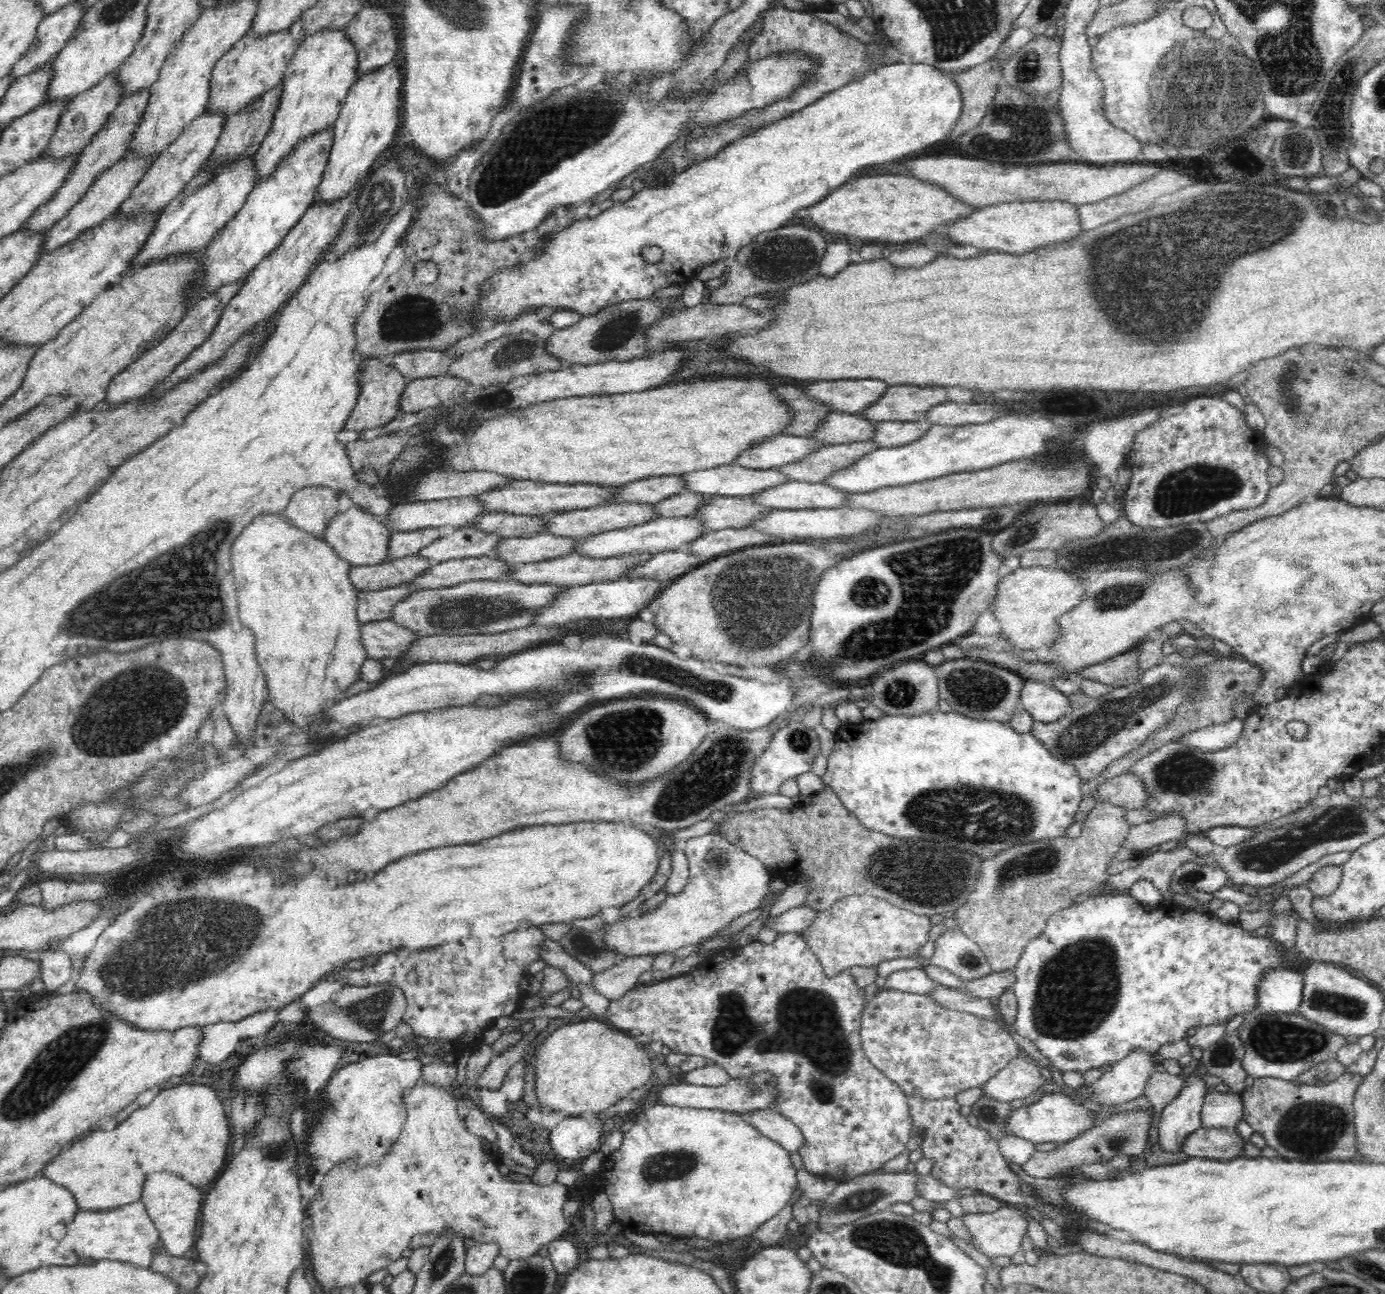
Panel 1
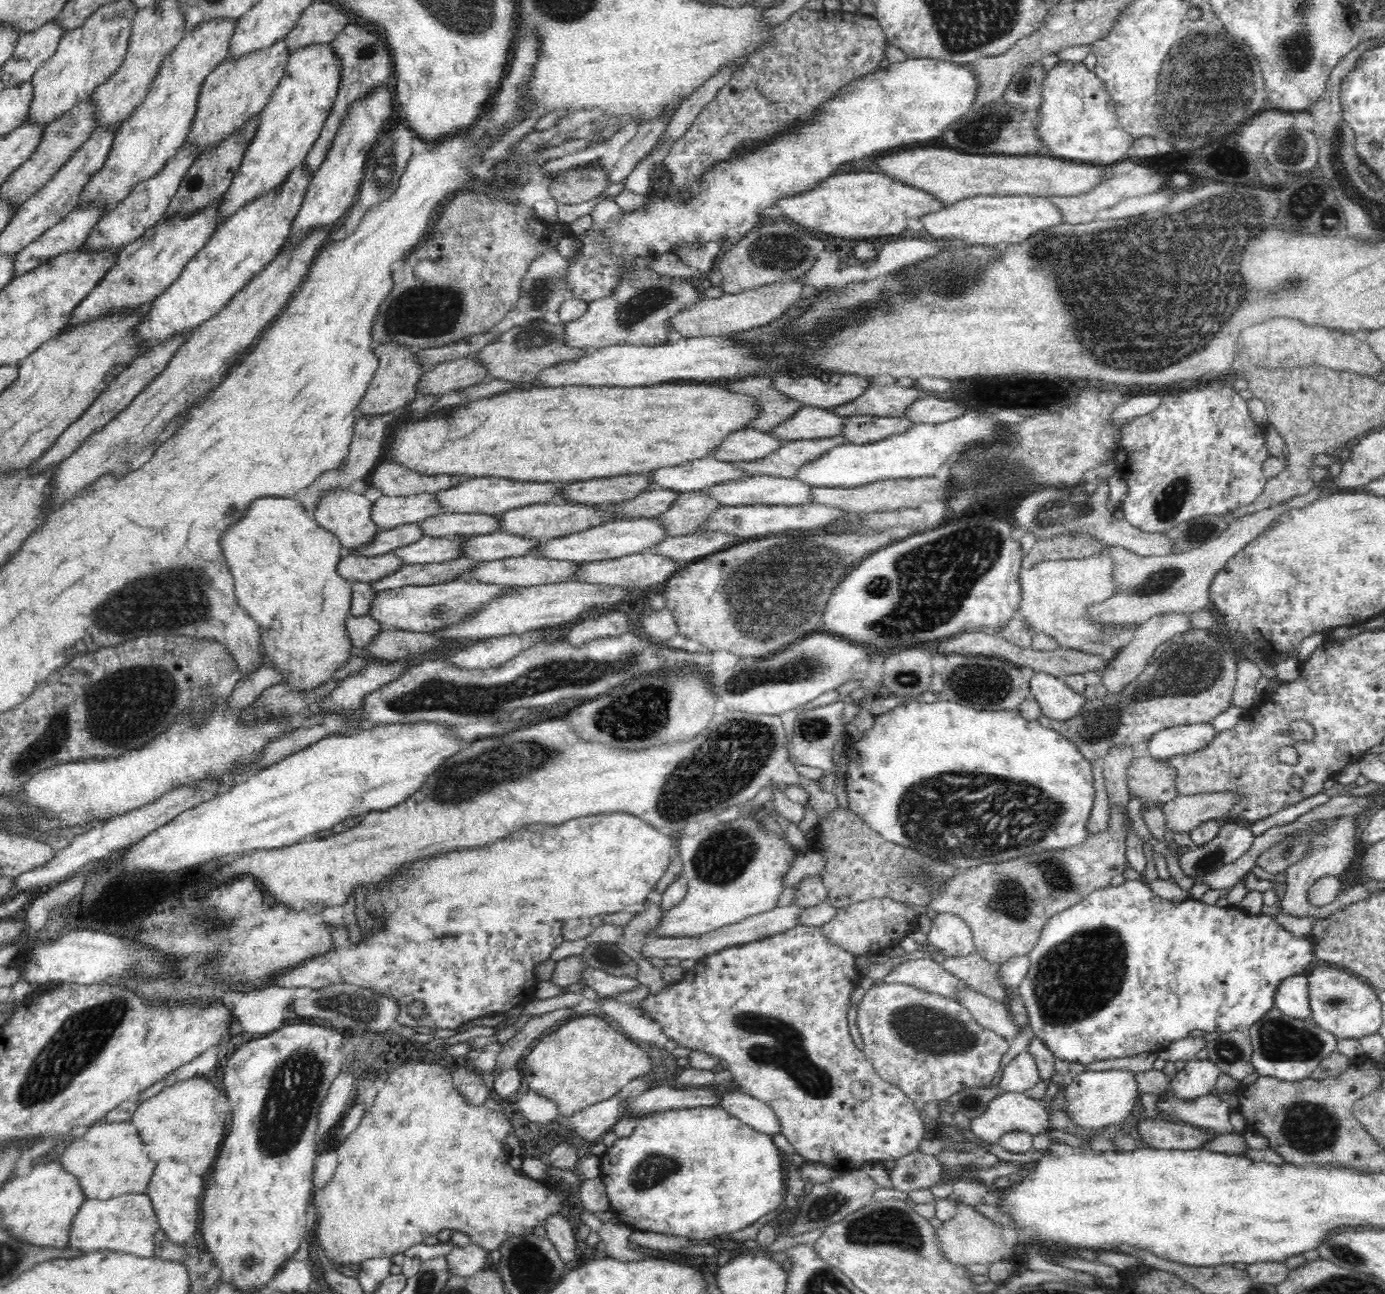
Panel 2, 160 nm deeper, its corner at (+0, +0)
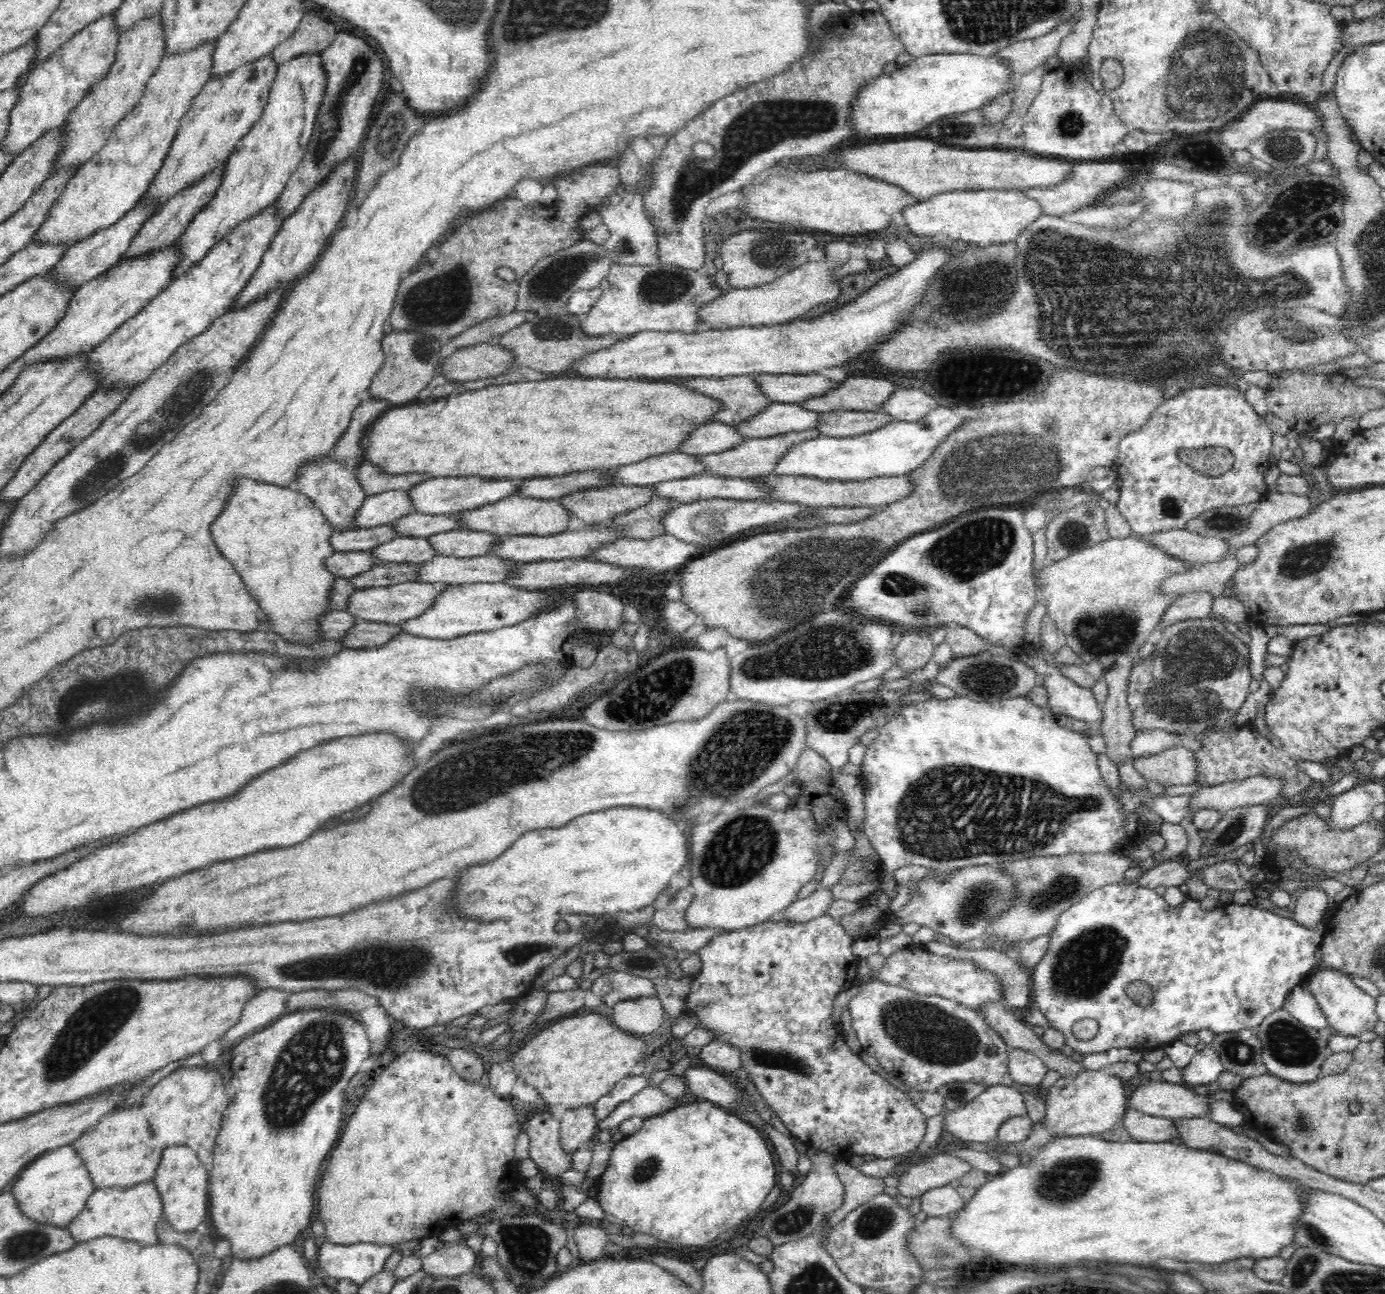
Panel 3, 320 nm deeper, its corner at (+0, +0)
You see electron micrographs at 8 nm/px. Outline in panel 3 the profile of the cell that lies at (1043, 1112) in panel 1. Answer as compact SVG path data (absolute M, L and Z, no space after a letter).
M992 1085L984 1089L976 1098L963 1107L947 1111L942 1126L945 1132L962 1141L990 1142L997 1138L999 1128L1008 1119L1027 1116L1027 1105L1023 1094L1013 1085Z

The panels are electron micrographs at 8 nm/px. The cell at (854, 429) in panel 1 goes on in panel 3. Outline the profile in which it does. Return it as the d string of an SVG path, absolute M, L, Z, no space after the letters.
M772 403L766 410L746 423L733 427L746 439L759 439L787 432L818 428L819 413L802 408L796 403Z

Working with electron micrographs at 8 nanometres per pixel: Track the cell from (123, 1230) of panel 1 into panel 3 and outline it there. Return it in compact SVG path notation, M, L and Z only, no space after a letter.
M152 1181L136 1184L130 1188L106 1188L95 1190L88 1198L85 1208L72 1220L68 1227L76 1243L87 1243L87 1240L101 1236L114 1236L118 1239L132 1240L141 1247L158 1244L156 1223L163 1218L163 1204L157 1186Z

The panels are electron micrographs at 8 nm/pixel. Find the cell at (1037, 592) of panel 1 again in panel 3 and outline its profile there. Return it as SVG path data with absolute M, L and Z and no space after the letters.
M1126 537L1126 538L1112 538L1104 539L1103 541L1094 543L1090 546L1084 546L1080 550L1074 550L1070 556L1062 558L1062 560L1052 562L1052 566L1046 566L1040 569L1040 582L1042 582L1042 588L1040 588L1040 596L1042 596L1042 602L1046 604L1048 612L1046 616L1052 616L1052 620L1056 622L1055 626L1064 634L1067 640L1067 645L1082 659L1082 662L1090 664L1090 662L1099 662L1101 666L1108 670L1113 661L1121 661L1122 659L1133 659L1137 656L1138 650L1148 642L1148 636L1152 630L1157 628L1157 625L1162 620L1164 613L1168 610L1168 606L1177 599L1176 595L1158 594L1156 588L1160 588L1160 582L1164 580L1166 576L1172 576L1173 573L1185 572L1186 569L1192 568L1193 563L1186 563L1178 559L1172 558L1172 555L1164 551L1160 551L1160 547L1152 546L1152 543L1144 542L1144 539L1140 537Z

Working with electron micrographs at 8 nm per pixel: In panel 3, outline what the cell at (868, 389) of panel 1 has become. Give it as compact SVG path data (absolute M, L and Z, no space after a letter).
M820 372L806 375L757 375L763 393L776 403L801 404L804 400L826 395L839 382L832 381Z

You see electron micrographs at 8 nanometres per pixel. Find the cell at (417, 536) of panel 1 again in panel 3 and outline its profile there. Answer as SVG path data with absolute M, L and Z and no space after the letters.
M397 520L372 528L350 529L332 533L331 545L336 552L371 551L383 542L398 537L395 531Z

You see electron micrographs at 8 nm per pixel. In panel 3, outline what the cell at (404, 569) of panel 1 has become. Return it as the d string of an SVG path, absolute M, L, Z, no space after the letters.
M334 551L326 559L326 567L334 576L348 579L361 575L380 563L382 562L378 562L371 551Z

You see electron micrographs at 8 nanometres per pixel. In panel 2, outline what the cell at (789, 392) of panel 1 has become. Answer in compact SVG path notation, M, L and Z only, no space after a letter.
M762 375L761 378L751 376L742 381L725 384L725 388L755 396L759 401L759 412L762 412L762 415L754 420L752 428L766 433L775 430L780 423L786 423L799 408L806 405L778 392L768 375Z

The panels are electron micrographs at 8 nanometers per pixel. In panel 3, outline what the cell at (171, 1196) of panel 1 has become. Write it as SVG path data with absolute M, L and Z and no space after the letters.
M172 1146L164 1150L158 1174L153 1181L163 1204L163 1218L178 1232L196 1231L203 1228L208 1214L208 1170L190 1148Z

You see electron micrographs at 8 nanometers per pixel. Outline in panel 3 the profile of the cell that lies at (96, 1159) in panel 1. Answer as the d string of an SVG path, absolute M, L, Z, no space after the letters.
M138 1103L130 1105L130 1108L122 1107L122 1110L118 1109L118 1112L104 1117L102 1122L94 1124L78 1140L74 1140L72 1147L88 1169L96 1190L130 1188L153 1181L162 1156L162 1152L156 1152L156 1144L152 1144L148 1114Z

